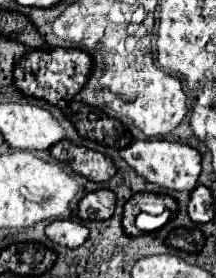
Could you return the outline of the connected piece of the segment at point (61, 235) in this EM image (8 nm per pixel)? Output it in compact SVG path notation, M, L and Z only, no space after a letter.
M63 219L63 221L53 221L45 227L45 235L53 241L53 243L59 243L63 247L79 247L87 241L89 237L89 229L81 223L75 223L75 221L69 221L69 219Z

